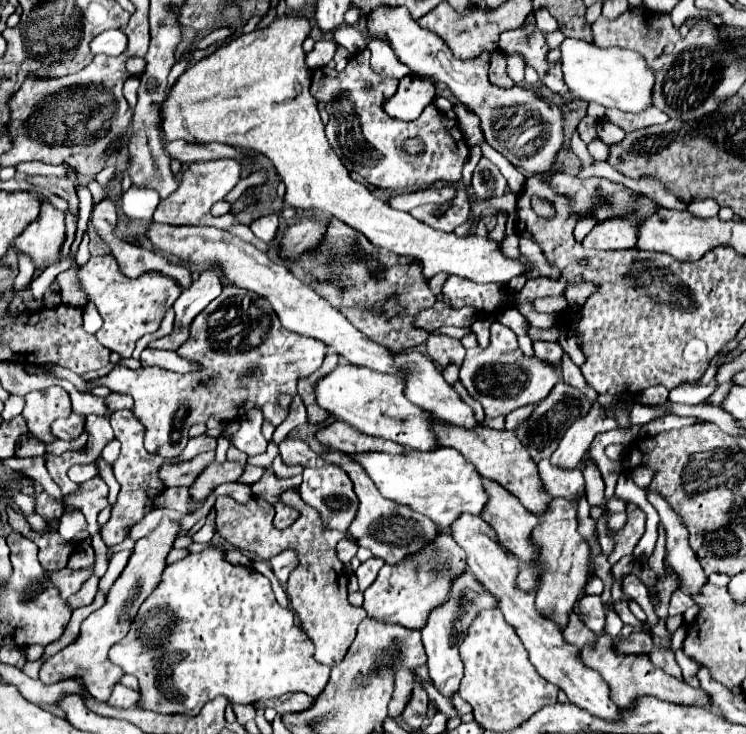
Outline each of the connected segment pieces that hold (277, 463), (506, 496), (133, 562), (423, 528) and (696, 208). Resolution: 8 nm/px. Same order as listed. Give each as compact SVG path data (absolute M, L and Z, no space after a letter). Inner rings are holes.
M279 455L274 459L274 473L279 479L289 479L289 477L294 477L296 475L301 475L303 473L303 467L289 466L283 463Z
M483 481L487 487L487 507L483 507L481 519L487 521L495 531L505 549L515 553L523 565L529 565L535 559L535 549L529 543L531 529L537 525L537 517L527 511L515 495L511 495L505 487Z
M165 517L161 521L161 525L147 537L139 539L133 547L133 553L127 561L127 567L123 569L123 573L119 575L119 579L113 583L103 607L99 607L97 611L93 611L83 623L81 623L81 633L79 637L67 645L63 651L59 651L57 655L49 657L39 673L39 679L45 685L57 683L61 679L69 679L73 675L81 675L85 681L85 687L89 689L89 693L97 699L97 701L107 701L113 687L121 681L121 677L125 675L121 667L115 667L109 661L109 649L119 643L127 631L131 621L135 619L135 613L139 609L139 605L147 599L147 595L153 591L153 587L159 583L161 571L165 569L165 557L171 551L171 543L177 537L177 533L181 531L181 527L177 523L173 523L169 517Z
M331 449L331 451L327 451L323 455L323 459L327 463L341 465L349 473L349 477L351 477L351 481L355 485L355 493L359 497L359 511L357 511L357 519L351 523L347 535L359 547L367 547L369 551L373 551L375 557L383 559L387 565L399 565L399 563L403 563L403 559L407 559L411 555L417 555L423 547L427 547L427 543L435 541L435 535L439 533L439 529L437 529L437 525L431 519L411 511L405 505L397 505L395 501L385 499L377 491L375 483L367 477L367 473L357 463L353 463L343 451ZM407 537L413 537L413 539L419 539L419 541L409 541Z
M703 199L687 205L687 211L691 211L691 215L699 215L699 219L711 219L717 217L719 205L713 199Z

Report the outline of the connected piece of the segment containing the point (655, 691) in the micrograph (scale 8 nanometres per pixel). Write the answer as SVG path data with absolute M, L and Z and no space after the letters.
M601 635L593 643L587 643L581 649L581 661L587 667L595 669L605 679L605 683L611 687L611 699L619 707L629 707L637 695L653 695L661 701L671 701L671 703L681 703L681 705L697 705L697 707L709 705L709 697L705 691L693 689L685 681L679 681L679 679L667 675L665 671L659 671L651 663L651 659L647 659L647 653L641 653L641 655L617 653L613 647L613 641L615 641L613 637Z

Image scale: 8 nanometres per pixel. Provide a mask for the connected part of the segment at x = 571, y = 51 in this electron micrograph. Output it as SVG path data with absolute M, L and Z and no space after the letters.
M565 39L559 49L563 81L577 99L629 113L643 111L651 105L651 87L655 83L655 73L647 67L645 59L639 53L619 47L603 49L581 39Z

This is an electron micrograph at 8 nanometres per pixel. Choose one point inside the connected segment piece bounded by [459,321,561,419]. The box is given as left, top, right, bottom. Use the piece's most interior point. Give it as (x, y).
(500, 378)

